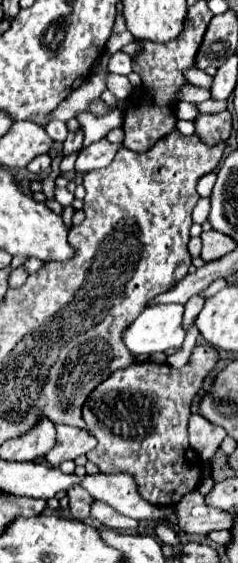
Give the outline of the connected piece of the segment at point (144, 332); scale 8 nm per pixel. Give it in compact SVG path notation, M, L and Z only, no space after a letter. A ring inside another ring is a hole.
M151 305L147 307L131 327L123 333L123 341L135 355L151 355L181 347L185 339L183 329L183 305Z

